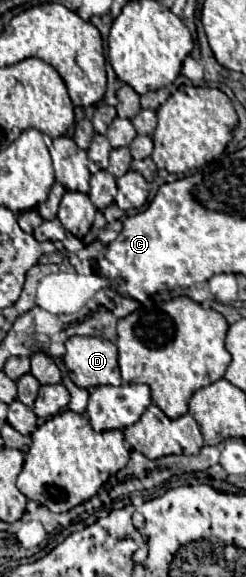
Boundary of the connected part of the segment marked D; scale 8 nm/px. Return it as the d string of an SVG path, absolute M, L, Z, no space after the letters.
M72 336L70 340L66 340L64 364L70 370L70 380L80 388L122 384L118 350L106 338Z

